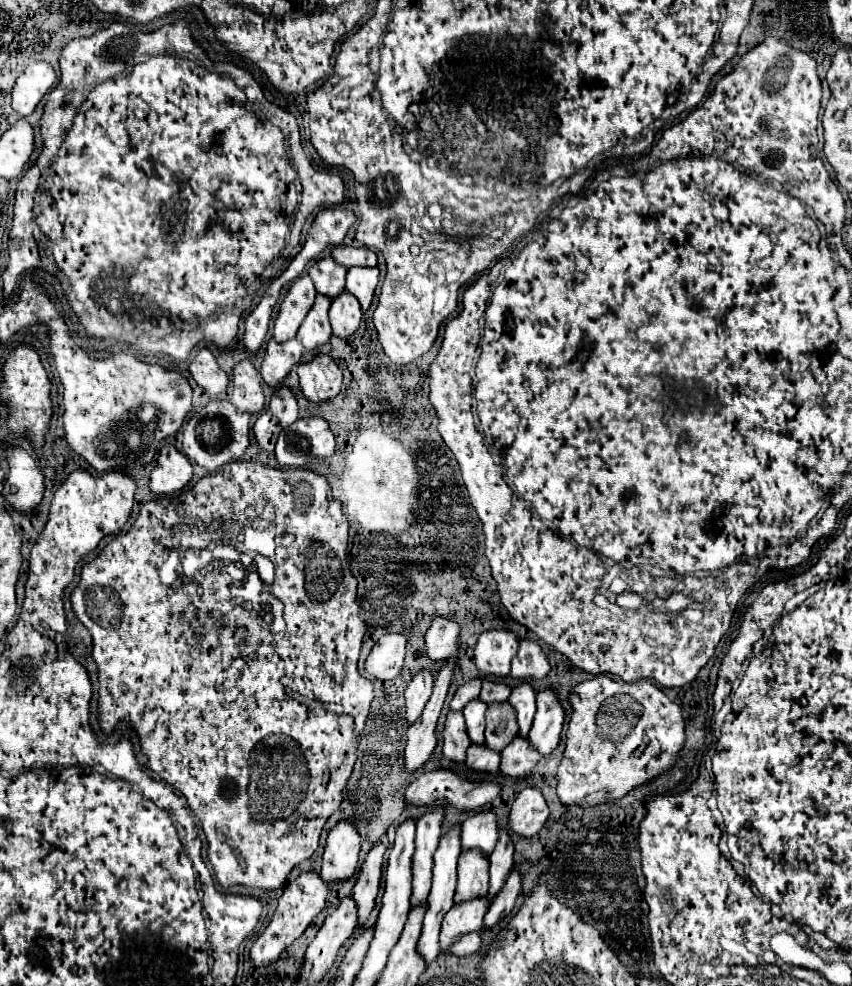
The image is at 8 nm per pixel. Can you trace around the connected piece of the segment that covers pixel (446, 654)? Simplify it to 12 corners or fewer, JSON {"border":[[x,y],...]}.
{"border":[[433,620],[427,656],[447,664],[459,654],[459,626]]}

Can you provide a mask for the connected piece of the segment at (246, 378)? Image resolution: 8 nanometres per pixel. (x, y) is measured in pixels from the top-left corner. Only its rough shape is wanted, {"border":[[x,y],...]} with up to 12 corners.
{"border":[[249,360],[233,368],[237,412],[265,408],[261,376]]}

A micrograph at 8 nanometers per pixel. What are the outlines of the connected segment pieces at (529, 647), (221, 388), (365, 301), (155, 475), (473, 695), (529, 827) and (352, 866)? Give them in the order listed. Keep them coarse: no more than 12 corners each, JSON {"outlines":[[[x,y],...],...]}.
{"outlines":[[[521,642],[511,676],[543,680],[551,666],[535,642]],[[203,348],[189,364],[191,378],[209,394],[227,390],[227,374]],[[379,270],[347,272],[345,290],[359,300],[363,312],[371,306]],[[167,444],[149,478],[153,494],[181,492],[193,476],[185,454]],[[481,678],[463,684],[455,692],[451,712],[461,712],[479,698]],[[535,788],[519,792],[509,830],[533,838],[549,818]],[[351,820],[327,834],[321,878],[351,880],[359,866],[361,838]]]}

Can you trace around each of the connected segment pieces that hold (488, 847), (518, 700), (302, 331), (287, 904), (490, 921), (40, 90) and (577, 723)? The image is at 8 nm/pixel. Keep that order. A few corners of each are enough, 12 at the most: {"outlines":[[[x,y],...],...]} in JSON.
{"outlines":[[[491,810],[461,826],[461,850],[477,848],[485,858],[499,840]],[[531,684],[517,686],[509,704],[517,714],[517,734],[525,738],[535,716]],[[317,296],[297,332],[305,352],[331,338],[329,298]],[[315,872],[285,886],[251,948],[257,968],[277,962],[325,908]],[[511,870],[505,890],[493,898],[483,926],[491,930],[515,908],[521,878]],[[43,62],[25,68],[13,86],[13,110],[27,116],[51,90],[55,72]],[[651,682],[573,688],[557,796],[599,806],[669,772],[681,708]]]}

